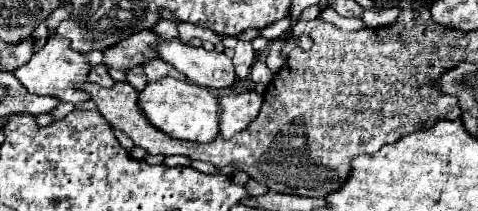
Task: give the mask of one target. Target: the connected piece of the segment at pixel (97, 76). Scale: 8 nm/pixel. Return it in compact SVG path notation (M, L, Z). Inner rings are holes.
M93 66L91 74L89 74L89 82L95 82L99 86L113 86L115 84L115 80L109 76L105 66Z

